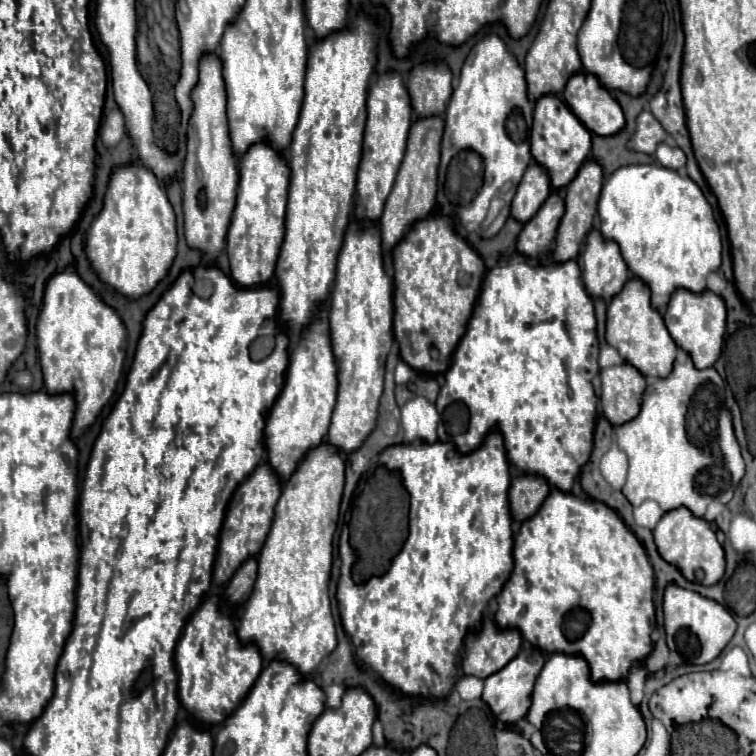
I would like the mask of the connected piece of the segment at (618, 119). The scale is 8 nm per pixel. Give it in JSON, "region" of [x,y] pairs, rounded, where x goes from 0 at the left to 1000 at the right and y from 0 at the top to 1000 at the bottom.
{"region":[[[775,94],[757,99],[743,126],[754,147],[778,173],[794,181],[810,181],[825,171],[828,160],[817,134],[791,112],[786,99]]]}

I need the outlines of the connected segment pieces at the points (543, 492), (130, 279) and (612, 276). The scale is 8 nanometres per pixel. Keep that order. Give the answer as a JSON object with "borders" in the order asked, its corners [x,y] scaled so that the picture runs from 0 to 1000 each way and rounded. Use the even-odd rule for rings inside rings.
{"borders":[[[[688,628],[675,642],[675,676],[683,689],[696,689],[712,679],[717,663],[725,657],[728,642],[709,628]]],[[[188,218],[156,221],[138,261],[138,276],[114,316],[114,340],[127,366],[161,393],[177,398],[201,388],[222,364],[233,340],[233,287],[212,239]]],[[[783,303],[772,332],[767,337],[770,372],[780,393],[796,393],[807,401],[807,393],[828,377],[833,369],[831,353],[817,332],[815,321],[802,321],[791,303]]]]}

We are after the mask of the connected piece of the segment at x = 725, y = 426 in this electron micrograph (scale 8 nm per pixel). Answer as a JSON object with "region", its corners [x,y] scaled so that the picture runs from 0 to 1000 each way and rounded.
{"region":[[[905,464],[897,467],[889,493],[881,501],[868,501],[865,509],[854,515],[844,552],[812,567],[815,586],[831,604],[831,631],[823,652],[839,671],[862,660],[870,663],[878,679],[907,671],[921,684],[931,684],[934,671],[942,663],[963,665],[968,660],[968,626],[976,626],[976,636],[984,631],[984,607],[979,589],[971,578],[968,552],[960,541],[958,528],[958,504],[947,493],[947,488],[921,488],[913,470]]]}

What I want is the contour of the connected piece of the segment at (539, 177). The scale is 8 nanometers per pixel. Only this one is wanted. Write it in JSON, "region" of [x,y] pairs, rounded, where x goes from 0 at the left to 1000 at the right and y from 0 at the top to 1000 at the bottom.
{"region":[[[701,216],[677,263],[677,279],[675,279],[677,287],[685,295],[701,292],[701,287],[712,282],[712,276],[720,271],[728,255],[730,255],[730,245],[722,224],[714,221],[712,216]]]}

